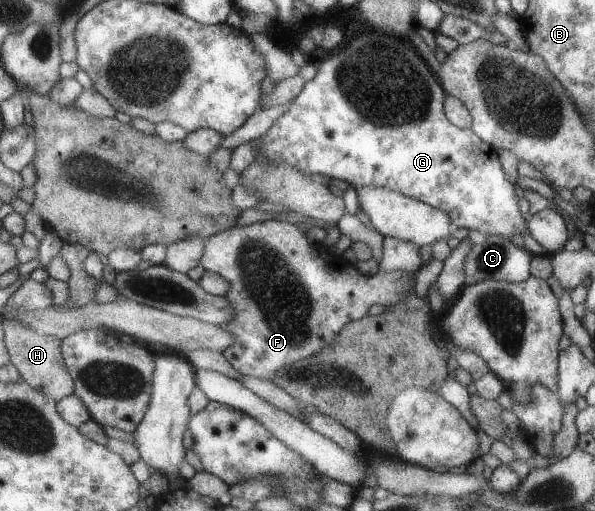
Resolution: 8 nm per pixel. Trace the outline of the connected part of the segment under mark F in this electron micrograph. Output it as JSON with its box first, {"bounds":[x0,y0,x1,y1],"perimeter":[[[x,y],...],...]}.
{"bounds":[199,219,417,380],"perimeter":[[[282,219],[248,226],[236,225],[212,235],[204,241],[204,253],[199,263],[205,271],[218,273],[230,283],[230,291],[225,297],[234,307],[234,317],[219,327],[234,335],[234,345],[222,352],[224,357],[242,376],[263,380],[271,380],[272,374],[281,367],[291,366],[297,360],[317,354],[324,347],[336,343],[341,330],[347,324],[368,316],[373,305],[392,308],[396,303],[406,301],[410,289],[415,289],[417,274],[398,269],[362,275],[343,255],[333,253],[320,243],[310,243],[303,227]]]}

